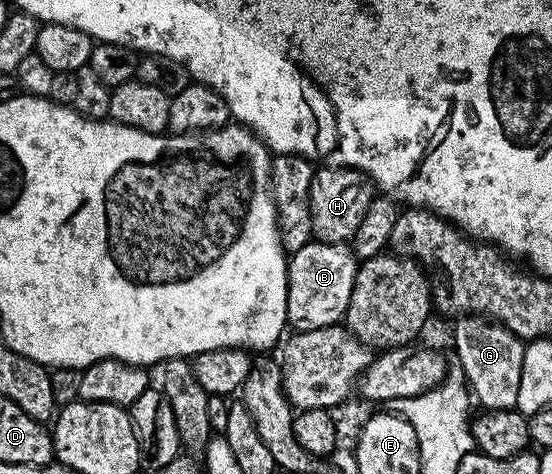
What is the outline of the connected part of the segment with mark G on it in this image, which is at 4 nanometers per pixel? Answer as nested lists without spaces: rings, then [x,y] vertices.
[[[462,316],[456,321],[453,328],[453,348],[457,351],[456,363],[461,373],[465,376],[466,385],[472,399],[482,405],[482,409],[491,412],[502,412],[508,408],[516,409],[519,398],[519,378],[521,377],[521,363],[525,353],[526,341],[520,340],[511,330],[507,330],[502,324],[494,324],[484,316]]]

